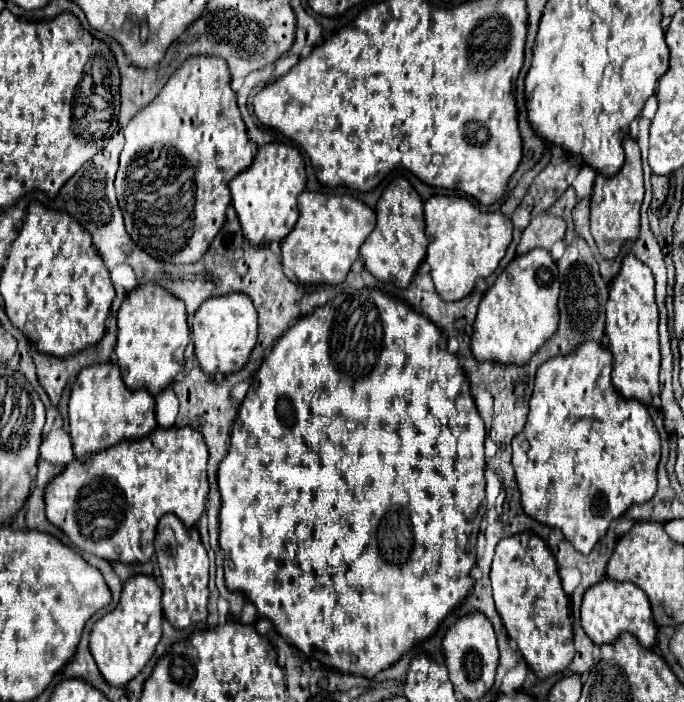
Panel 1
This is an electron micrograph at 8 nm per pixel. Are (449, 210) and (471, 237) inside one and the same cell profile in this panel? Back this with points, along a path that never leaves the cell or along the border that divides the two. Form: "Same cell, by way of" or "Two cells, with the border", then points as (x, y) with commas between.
Same cell, by way of (460, 218)

